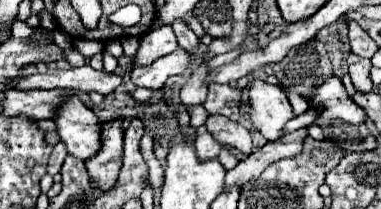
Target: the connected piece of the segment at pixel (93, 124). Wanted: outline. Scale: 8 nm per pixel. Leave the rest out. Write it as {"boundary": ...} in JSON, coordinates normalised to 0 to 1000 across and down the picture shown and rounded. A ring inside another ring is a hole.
{"boundary":[[[189,455],[168,483],[168,502],[152,522],[142,579],[152,608],[147,627],[152,627],[157,665],[173,684],[184,742],[194,742],[205,761],[231,761],[262,722],[262,703],[268,703],[268,589],[247,550],[247,531],[231,522],[199,455]]]}

